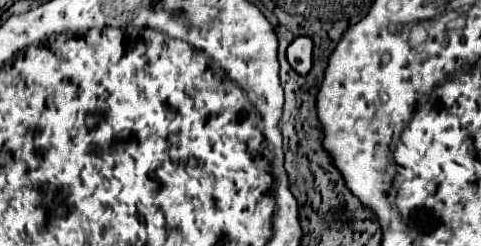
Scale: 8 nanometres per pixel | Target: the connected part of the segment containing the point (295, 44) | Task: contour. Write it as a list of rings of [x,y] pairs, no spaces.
[[[297,36],[287,48],[289,64],[303,76],[311,70],[311,54],[313,54],[313,42],[311,38],[305,36]]]

